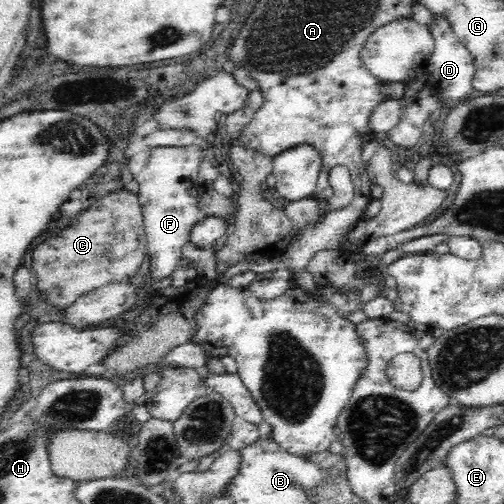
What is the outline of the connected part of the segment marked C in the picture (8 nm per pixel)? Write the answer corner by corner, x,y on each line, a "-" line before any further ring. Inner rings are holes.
124,189
100,198
76,224
62,230
60,236
42,242
32,252
31,264
48,303
66,308
93,288
114,281
130,281
147,254
142,205
137,194

